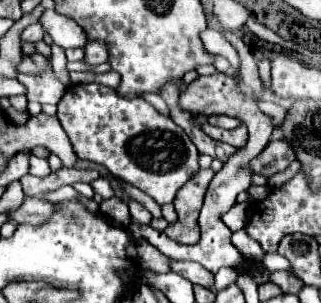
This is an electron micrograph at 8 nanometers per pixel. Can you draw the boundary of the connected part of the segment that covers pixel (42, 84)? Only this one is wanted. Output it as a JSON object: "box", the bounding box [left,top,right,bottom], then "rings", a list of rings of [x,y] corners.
{"box":[17,68,65,104],"rings":[[[49,68],[49,74],[41,74],[41,76],[19,74],[17,80],[25,86],[25,96],[29,102],[57,104],[65,94],[65,86],[57,80],[53,68]]]}

